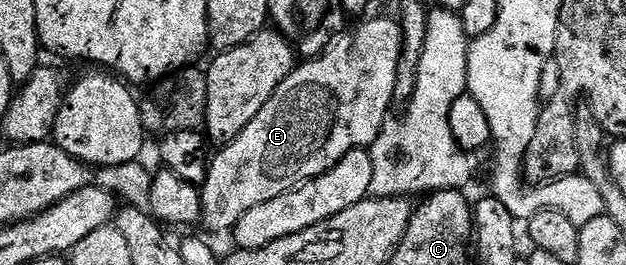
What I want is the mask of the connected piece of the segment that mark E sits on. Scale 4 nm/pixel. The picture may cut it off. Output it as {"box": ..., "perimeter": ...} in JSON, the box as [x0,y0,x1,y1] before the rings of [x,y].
{"box":[200,18,402,232],"perimeter":[[[365,18],[357,31],[349,30],[339,36],[332,46],[315,59],[301,62],[278,85],[274,97],[262,105],[258,117],[238,133],[234,141],[223,144],[217,155],[211,156],[208,176],[200,193],[200,223],[212,231],[231,232],[236,222],[254,205],[262,205],[282,193],[299,187],[307,179],[326,173],[346,153],[371,148],[384,127],[394,104],[394,85],[398,77],[398,57],[402,55],[399,22],[392,19]]]}

